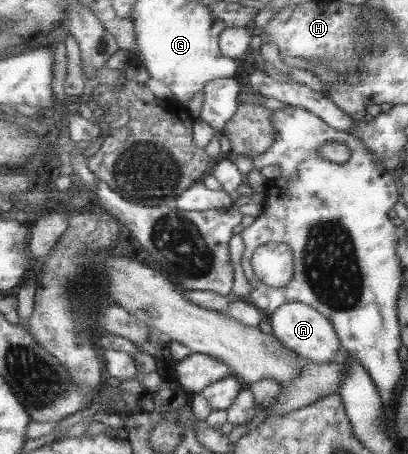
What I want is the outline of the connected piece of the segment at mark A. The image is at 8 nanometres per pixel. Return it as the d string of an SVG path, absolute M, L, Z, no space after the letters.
M286 303L270 316L267 316L266 319L269 321L273 336L281 341L287 349L299 356L303 356L308 362L315 365L333 362L336 352L340 348L339 339L329 319L321 316L313 308L309 308L305 304Z

